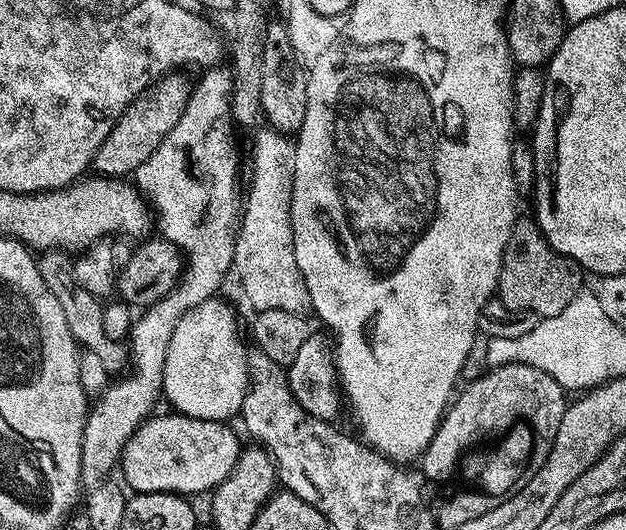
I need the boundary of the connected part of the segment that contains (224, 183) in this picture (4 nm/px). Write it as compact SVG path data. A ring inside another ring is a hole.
M217 66L202 74L203 78L190 89L190 96L180 121L169 130L169 134L166 134L160 145L153 150L153 154L150 154L133 173L135 187L153 209L154 219L155 216L159 219L158 235L183 253L185 263L183 274L175 288L169 290L165 298L142 309L132 323L129 367L125 374L112 379L96 399L100 400L90 405L81 438L81 466L87 474L100 472L100 477L107 478L112 475L110 472L114 468L116 471L129 438L143 425L143 421L156 411L155 403L163 396L165 354L169 354L169 342L173 338L173 330L177 330L177 322L181 322L181 318L185 318L185 314L193 310L193 306L201 306L201 302L212 299L218 293L215 291L222 286L223 279L226 278L227 272L229 276L235 263L235 238L237 221L241 216L241 192L240 189L239 192L235 189L237 164L231 138L231 74L223 66Z

